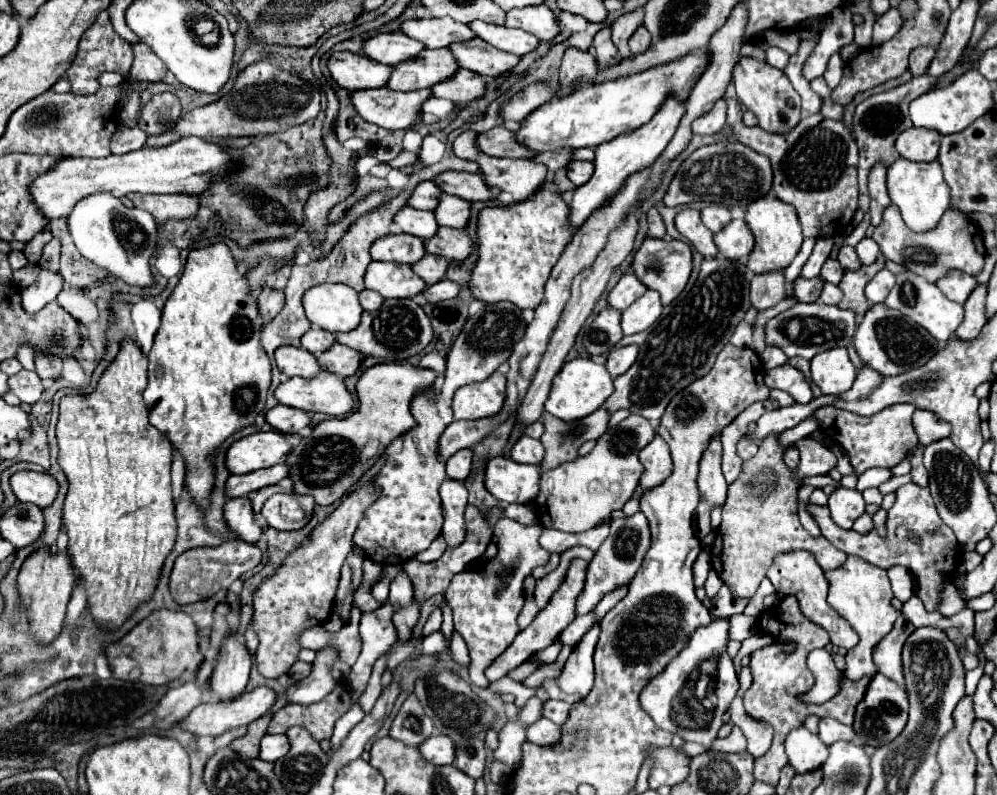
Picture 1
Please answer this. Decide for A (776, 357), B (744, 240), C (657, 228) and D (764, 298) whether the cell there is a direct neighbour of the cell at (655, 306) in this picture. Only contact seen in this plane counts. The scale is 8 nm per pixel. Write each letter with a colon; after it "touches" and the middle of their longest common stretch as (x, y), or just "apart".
A: apart
B: apart
C: apart
D: apart

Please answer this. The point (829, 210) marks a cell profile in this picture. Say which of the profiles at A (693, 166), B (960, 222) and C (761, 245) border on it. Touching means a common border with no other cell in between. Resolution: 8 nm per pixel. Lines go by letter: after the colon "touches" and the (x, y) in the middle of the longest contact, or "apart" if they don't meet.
A: touches (762, 155)
B: apart
C: touches (794, 209)

